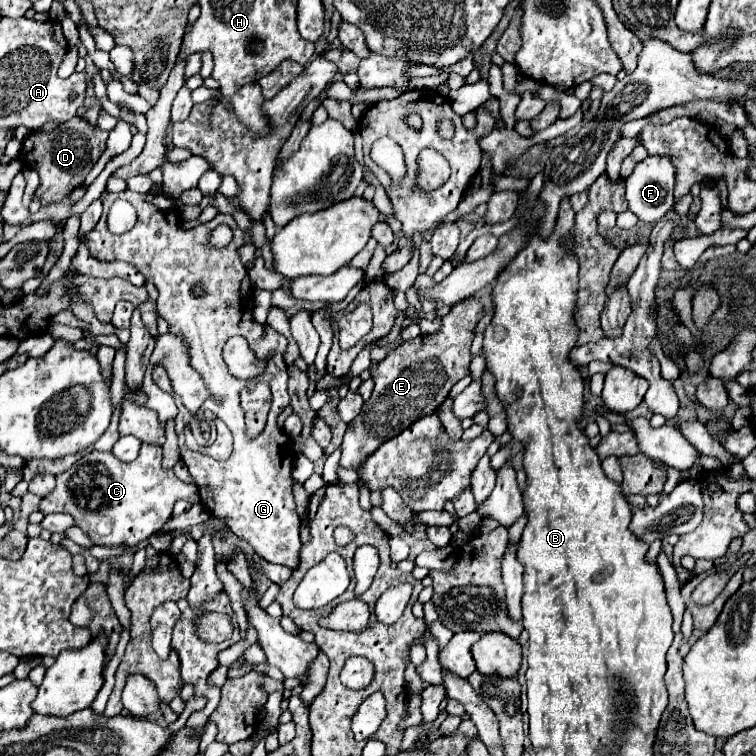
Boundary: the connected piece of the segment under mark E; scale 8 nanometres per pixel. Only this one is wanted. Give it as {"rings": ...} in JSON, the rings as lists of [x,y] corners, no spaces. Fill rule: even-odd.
{"rings":[[[468,298],[452,306],[442,318],[442,326],[434,334],[420,334],[412,340],[404,340],[392,354],[388,354],[378,366],[372,366],[372,378],[378,384],[378,398],[370,398],[362,412],[352,420],[342,442],[344,468],[356,470],[356,464],[374,452],[384,440],[396,436],[416,420],[434,414],[438,406],[448,398],[452,386],[470,374],[470,346],[474,330],[482,318],[482,304],[478,298]]]}

